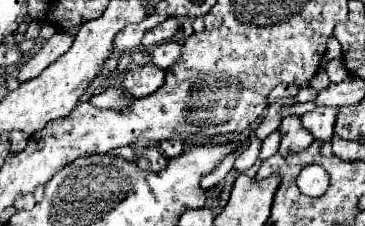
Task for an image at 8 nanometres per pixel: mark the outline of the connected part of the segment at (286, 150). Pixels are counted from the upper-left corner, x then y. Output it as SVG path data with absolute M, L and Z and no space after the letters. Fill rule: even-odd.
M296 115L284 117L278 131L280 131L280 149L278 149L278 153L282 157L288 157L290 153L300 153L302 149L308 149L314 141L312 133L306 131L300 125L300 117L296 117Z

